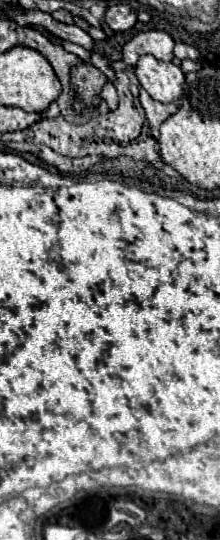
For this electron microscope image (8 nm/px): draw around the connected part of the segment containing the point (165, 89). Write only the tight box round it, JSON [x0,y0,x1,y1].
[134,55,184,103]

